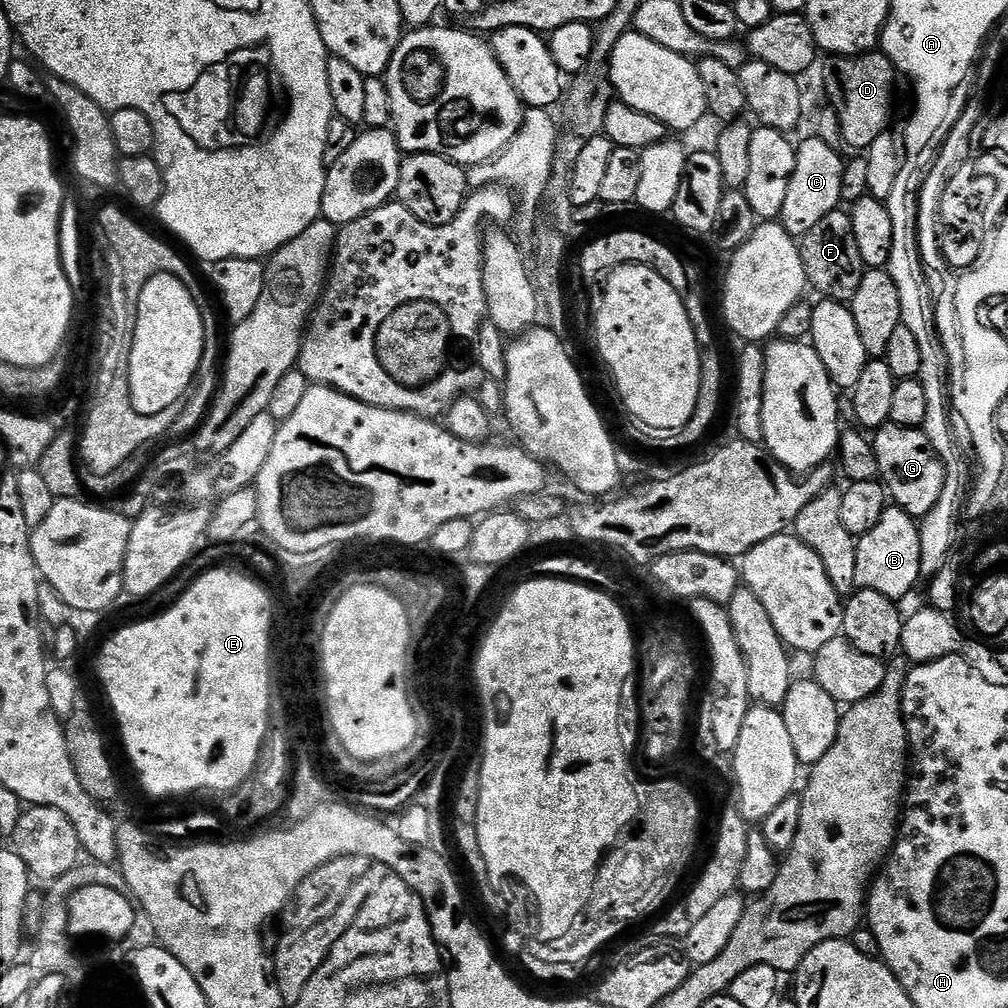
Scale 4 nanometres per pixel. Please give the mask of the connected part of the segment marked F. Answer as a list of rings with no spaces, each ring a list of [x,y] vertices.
[[[837,210],[826,214],[810,234],[799,241],[802,266],[808,275],[809,285],[817,288],[821,297],[850,302],[854,294],[858,294],[858,285],[866,271],[862,262],[862,254],[858,251],[858,242],[854,239],[854,226],[851,215],[847,211]]]

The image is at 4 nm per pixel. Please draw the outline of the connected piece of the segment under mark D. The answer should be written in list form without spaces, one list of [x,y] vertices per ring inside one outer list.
[[[880,50],[865,52],[863,56],[833,56],[825,61],[824,88],[832,103],[831,111],[840,119],[844,143],[855,150],[867,150],[878,134],[889,131],[892,107],[896,104],[896,67]]]

